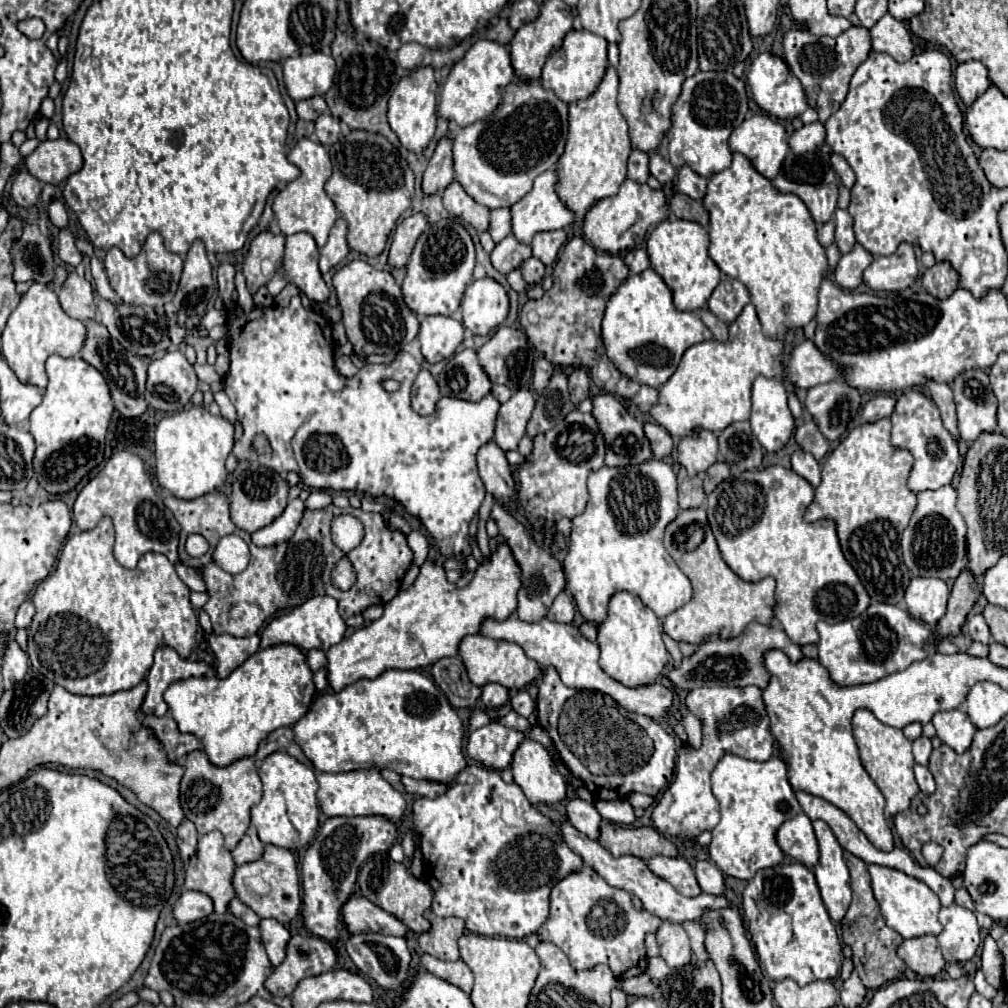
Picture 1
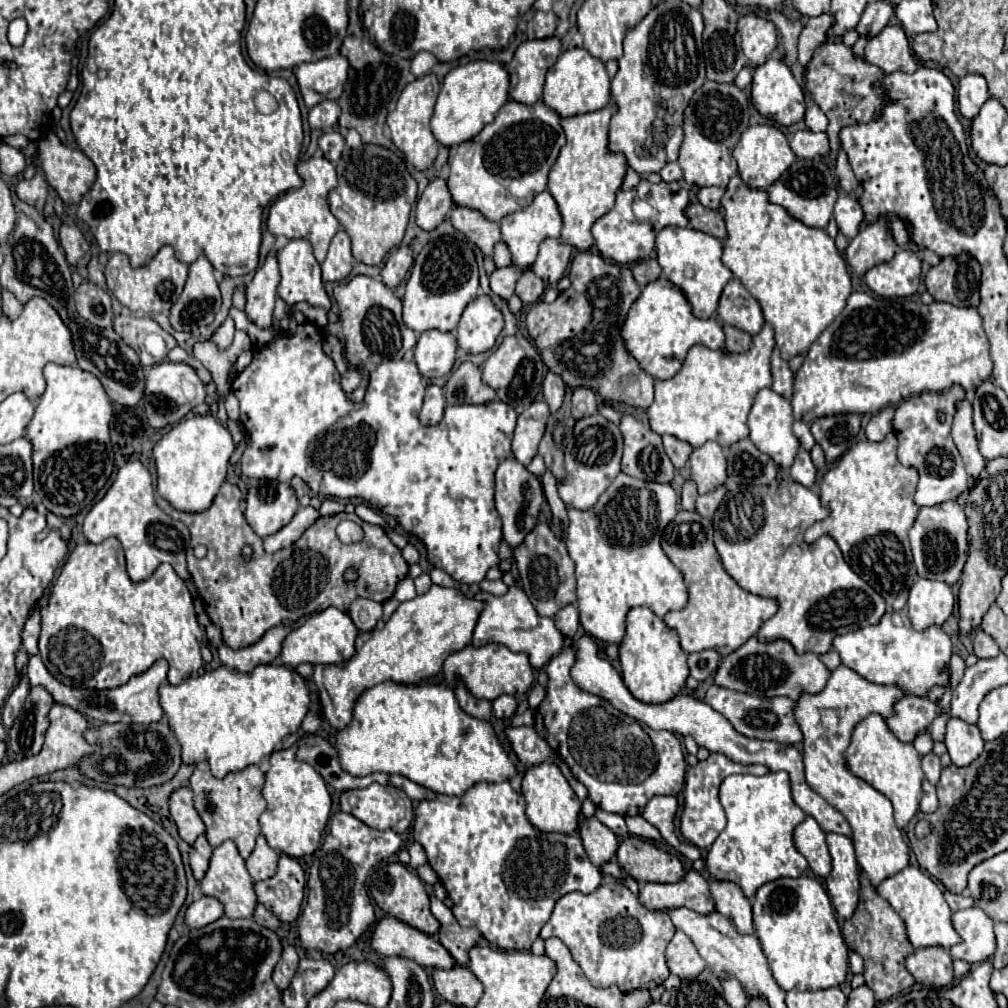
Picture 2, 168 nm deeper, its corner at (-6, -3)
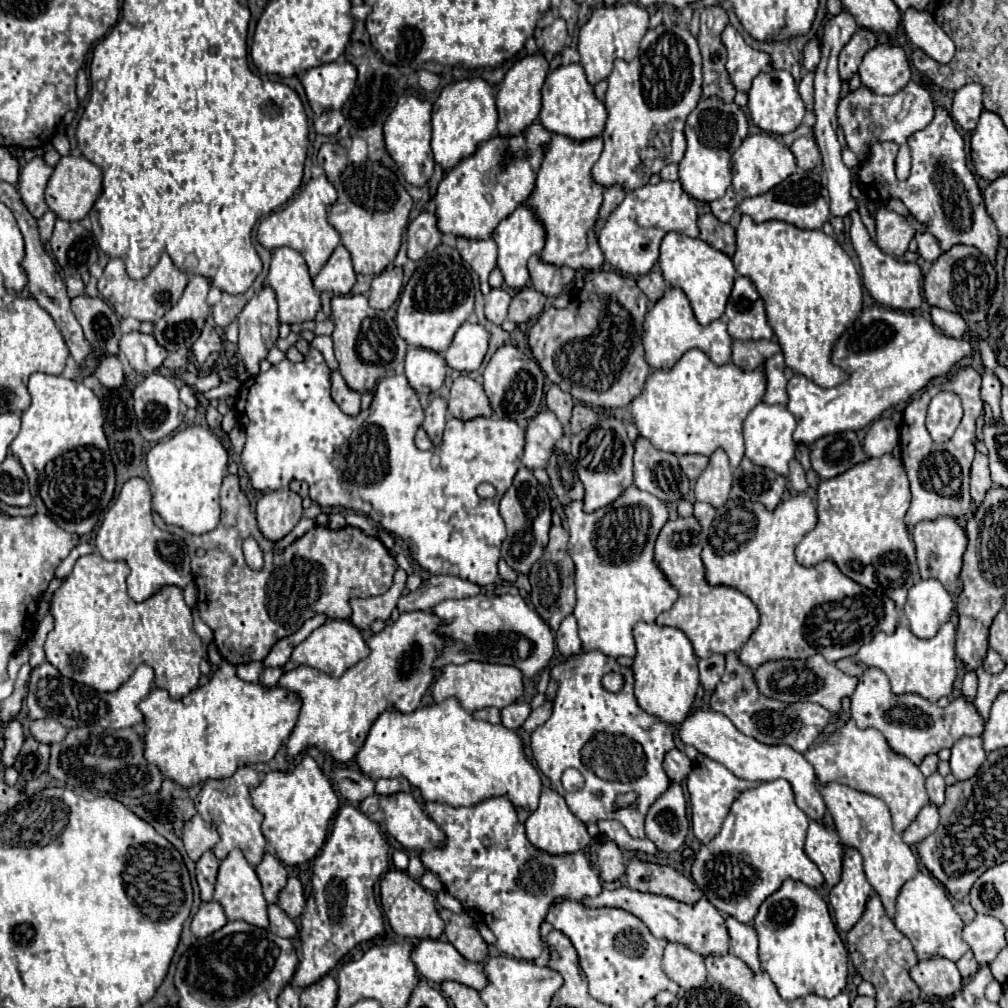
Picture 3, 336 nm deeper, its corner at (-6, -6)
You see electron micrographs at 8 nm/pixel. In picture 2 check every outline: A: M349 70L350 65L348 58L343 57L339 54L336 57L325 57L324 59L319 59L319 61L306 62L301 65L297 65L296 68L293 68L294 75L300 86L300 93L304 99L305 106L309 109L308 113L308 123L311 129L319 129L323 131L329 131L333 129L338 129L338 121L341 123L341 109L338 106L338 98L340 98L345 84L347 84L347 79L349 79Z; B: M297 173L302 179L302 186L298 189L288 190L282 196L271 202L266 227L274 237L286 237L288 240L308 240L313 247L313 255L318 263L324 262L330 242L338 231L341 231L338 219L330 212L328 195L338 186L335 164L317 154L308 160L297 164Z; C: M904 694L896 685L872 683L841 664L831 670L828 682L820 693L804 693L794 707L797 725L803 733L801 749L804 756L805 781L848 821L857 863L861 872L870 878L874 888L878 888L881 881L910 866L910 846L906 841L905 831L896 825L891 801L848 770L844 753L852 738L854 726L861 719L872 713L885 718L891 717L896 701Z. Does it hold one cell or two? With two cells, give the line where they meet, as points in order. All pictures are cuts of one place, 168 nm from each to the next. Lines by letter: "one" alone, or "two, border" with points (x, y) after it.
A: two, border (336, 101), (323, 98), (309, 110)
B: one
C: one

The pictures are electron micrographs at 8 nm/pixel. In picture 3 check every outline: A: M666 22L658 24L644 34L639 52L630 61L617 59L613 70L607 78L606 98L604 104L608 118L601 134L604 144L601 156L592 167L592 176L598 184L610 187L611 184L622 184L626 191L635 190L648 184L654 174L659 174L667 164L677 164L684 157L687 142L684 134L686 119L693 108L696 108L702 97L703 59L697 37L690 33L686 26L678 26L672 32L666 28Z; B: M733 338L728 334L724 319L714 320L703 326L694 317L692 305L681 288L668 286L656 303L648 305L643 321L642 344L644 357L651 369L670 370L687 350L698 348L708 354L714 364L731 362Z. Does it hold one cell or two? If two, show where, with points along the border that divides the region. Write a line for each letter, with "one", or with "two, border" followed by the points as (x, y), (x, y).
A: one
B: one

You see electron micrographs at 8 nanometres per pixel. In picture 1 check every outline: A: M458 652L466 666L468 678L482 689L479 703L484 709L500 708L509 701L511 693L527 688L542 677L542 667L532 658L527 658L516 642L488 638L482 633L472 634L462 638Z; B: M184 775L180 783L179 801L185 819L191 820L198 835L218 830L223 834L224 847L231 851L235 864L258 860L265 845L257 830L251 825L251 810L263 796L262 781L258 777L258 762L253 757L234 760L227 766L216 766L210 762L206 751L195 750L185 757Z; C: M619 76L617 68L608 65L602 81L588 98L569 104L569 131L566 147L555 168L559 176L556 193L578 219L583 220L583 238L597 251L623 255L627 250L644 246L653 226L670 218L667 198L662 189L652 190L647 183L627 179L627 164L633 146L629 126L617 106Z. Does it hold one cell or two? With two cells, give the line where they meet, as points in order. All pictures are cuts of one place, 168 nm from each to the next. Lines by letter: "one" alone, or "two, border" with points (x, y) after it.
A: two, border (480, 686), (486, 682), (494, 681), (501, 683), (511, 692)
B: two, border (250, 825), (241, 838), (231, 851)
C: two, border (626, 178), (613, 195), (607, 195), (598, 199), (585, 212), (583, 219)

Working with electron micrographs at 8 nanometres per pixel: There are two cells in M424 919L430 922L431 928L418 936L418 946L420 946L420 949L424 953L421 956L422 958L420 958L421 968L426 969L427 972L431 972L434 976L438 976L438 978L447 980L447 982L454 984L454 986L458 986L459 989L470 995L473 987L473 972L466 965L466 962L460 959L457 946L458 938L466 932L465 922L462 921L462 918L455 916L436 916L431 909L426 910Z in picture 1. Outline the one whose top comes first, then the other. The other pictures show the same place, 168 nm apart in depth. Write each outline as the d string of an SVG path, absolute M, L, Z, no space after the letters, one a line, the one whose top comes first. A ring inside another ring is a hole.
M428 909L424 913L424 919L430 922L431 928L418 936L418 946L422 952L440 960L460 959L457 941L466 932L462 918L436 916Z
M425 953L421 957L421 968L431 972L434 976L438 976L438 978L447 980L450 984L454 984L454 986L458 986L466 994L471 994L473 972L462 959L454 961L440 960L440 958Z

